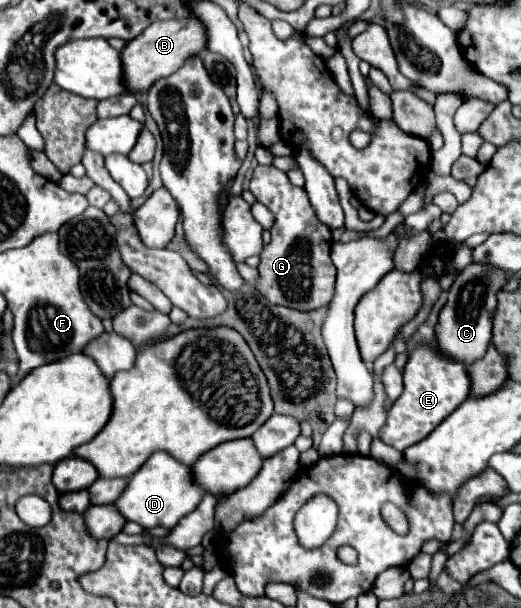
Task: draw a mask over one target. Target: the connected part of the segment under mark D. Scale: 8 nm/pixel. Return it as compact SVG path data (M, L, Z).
M152 453L148 461L128 479L126 489L114 501L114 507L122 513L126 521L134 521L144 529L166 527L172 529L184 515L188 515L202 499L204 491L192 483L190 467L180 465L176 459L168 457L168 453Z

